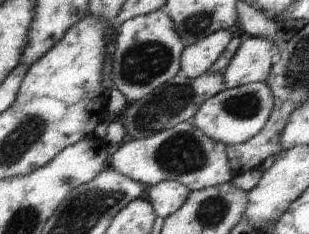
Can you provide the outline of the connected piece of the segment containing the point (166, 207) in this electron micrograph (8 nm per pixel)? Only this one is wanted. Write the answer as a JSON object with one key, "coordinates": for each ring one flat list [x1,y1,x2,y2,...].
{"coordinates":[[167,180,153,187,147,187,145,197,150,201,156,215,166,218,185,203,189,192,191,192,190,189,182,183]]}

